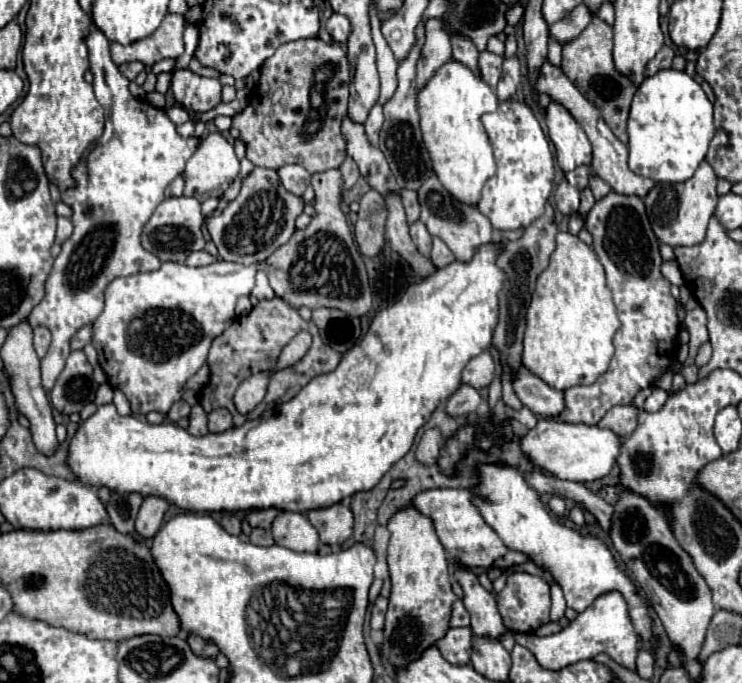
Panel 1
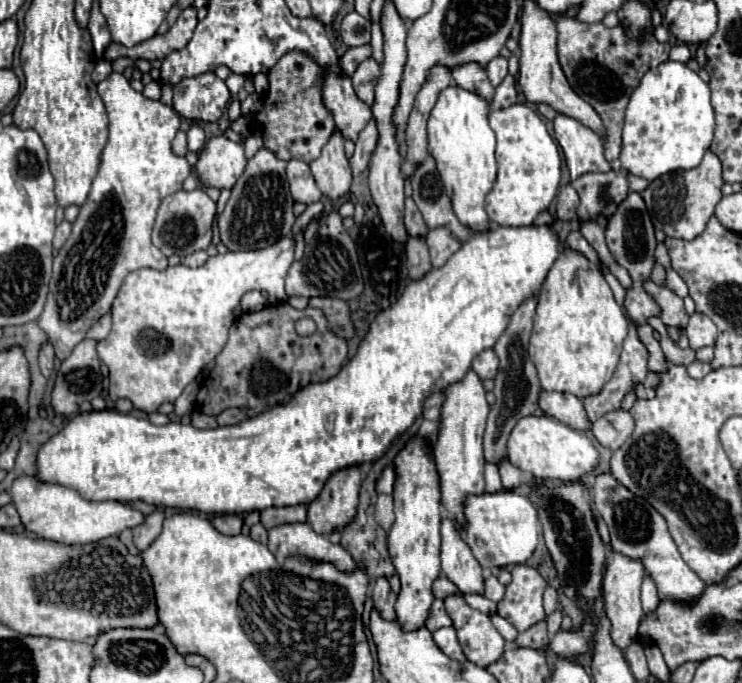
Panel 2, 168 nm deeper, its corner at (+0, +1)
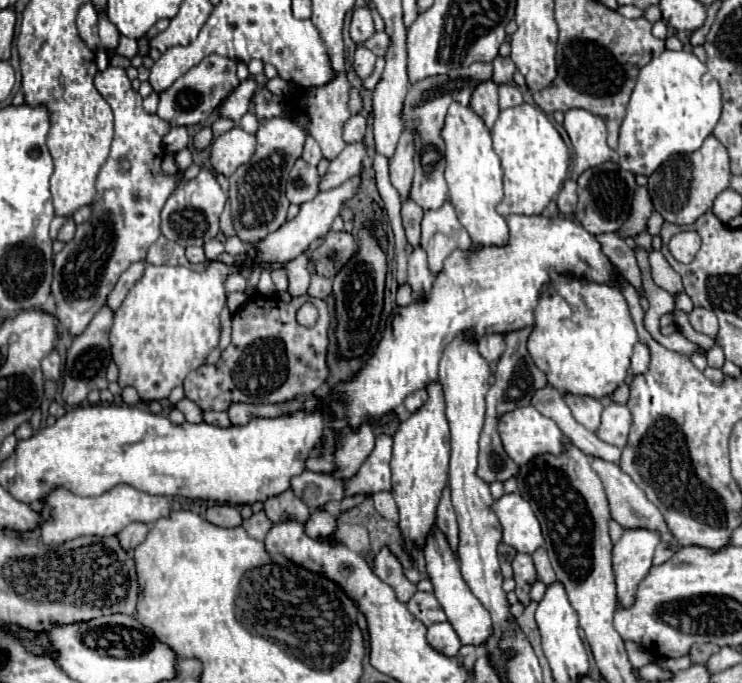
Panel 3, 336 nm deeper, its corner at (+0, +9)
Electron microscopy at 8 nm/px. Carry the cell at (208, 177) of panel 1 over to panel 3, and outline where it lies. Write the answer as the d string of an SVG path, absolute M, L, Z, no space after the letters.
M234 126L210 146L210 162L218 174L230 176L238 166L246 164L256 148L256 136Z

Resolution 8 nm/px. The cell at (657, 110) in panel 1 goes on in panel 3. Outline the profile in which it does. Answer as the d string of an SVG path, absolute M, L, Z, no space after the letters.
M666 50L642 68L620 128L620 144L616 148L620 168L636 176L650 176L668 156L688 154L702 146L704 138L712 134L722 110L720 86L706 72L706 64L684 50Z

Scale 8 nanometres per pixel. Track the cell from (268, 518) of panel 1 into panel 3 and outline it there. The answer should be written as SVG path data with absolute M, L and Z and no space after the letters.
M292 490L280 492L278 496L272 496L270 500L266 500L264 512L274 524L280 524L282 520L298 520L304 524L310 518L308 506L300 498L296 498Z

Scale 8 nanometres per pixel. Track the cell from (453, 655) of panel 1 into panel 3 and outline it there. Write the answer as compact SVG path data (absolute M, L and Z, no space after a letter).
M450 622L430 626L428 634L426 634L426 640L434 650L442 652L444 656L456 656L460 646L462 646L460 638L458 638L458 634L456 634L456 630L452 628Z

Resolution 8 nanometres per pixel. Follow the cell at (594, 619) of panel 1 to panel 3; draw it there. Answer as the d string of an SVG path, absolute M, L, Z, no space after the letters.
M628 528L614 544L614 576L622 606L630 606L634 602L634 592L652 566L658 542L660 532L648 528Z

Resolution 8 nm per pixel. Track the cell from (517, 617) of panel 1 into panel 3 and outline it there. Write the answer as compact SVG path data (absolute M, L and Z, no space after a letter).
M516 554L516 558L512 560L512 568L514 568L514 580L516 580L516 596L518 600L528 606L530 604L530 586L536 582L536 568L532 562L530 554Z

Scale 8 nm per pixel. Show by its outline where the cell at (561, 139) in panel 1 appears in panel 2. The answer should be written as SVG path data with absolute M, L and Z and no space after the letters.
M558 114L554 118L554 136L564 152L572 180L586 172L608 172L612 166L604 158L604 144L598 134L578 120Z

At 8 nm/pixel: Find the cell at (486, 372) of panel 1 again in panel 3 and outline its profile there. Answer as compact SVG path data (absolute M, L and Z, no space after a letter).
M486 334L486 336L478 338L478 350L488 362L498 360L502 356L504 348L506 348L504 334Z

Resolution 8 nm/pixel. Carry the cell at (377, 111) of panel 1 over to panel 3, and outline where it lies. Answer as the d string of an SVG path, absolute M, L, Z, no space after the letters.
M348 144L328 166L328 172L320 178L320 190L330 190L340 186L344 180L358 174L362 168L362 158L366 154L364 144Z

